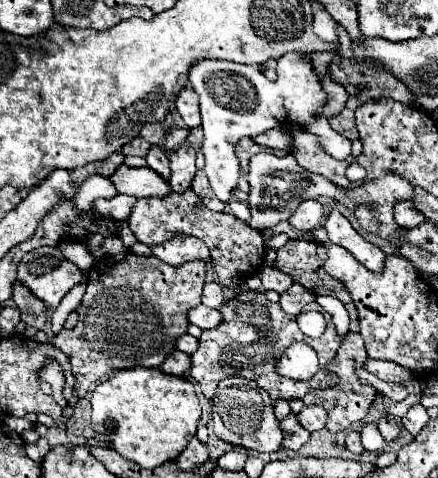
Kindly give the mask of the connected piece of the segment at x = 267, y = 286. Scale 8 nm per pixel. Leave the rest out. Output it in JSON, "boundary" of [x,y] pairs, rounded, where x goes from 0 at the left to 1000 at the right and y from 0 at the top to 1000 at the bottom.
{"boundary":[[[614,556],[594,563],[594,586],[603,607],[630,607],[635,615],[653,611],[671,590],[660,575]]]}

